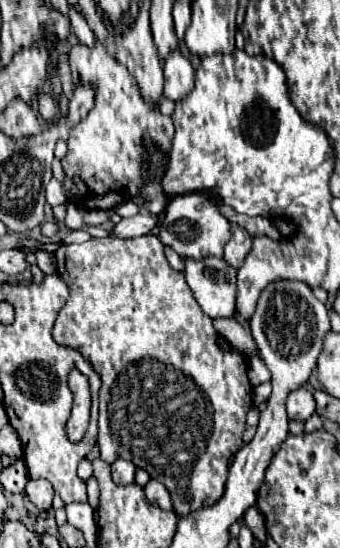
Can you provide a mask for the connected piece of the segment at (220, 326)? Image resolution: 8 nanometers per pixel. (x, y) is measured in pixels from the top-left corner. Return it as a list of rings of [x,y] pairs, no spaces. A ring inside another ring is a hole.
[[[214,318],[212,324],[214,324],[214,330],[220,336],[224,336],[232,344],[234,350],[240,350],[244,356],[254,356],[256,354],[254,340],[234,318]]]

